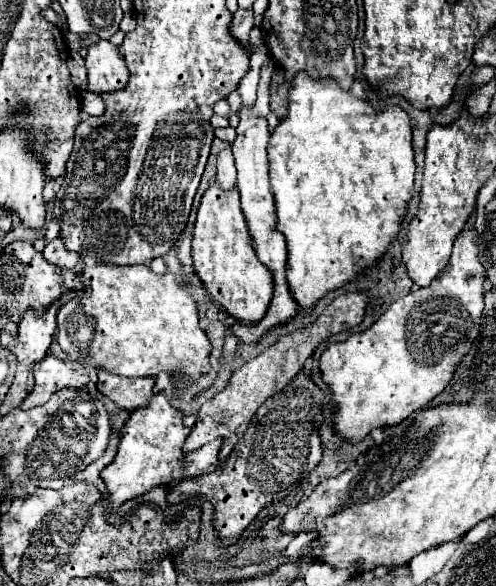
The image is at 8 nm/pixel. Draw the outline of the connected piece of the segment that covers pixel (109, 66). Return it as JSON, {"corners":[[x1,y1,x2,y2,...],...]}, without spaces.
{"corners":[[108,39,88,47,86,69,88,69,88,89,94,93,122,89,128,81,128,69,120,53,120,47,116,47]]}

